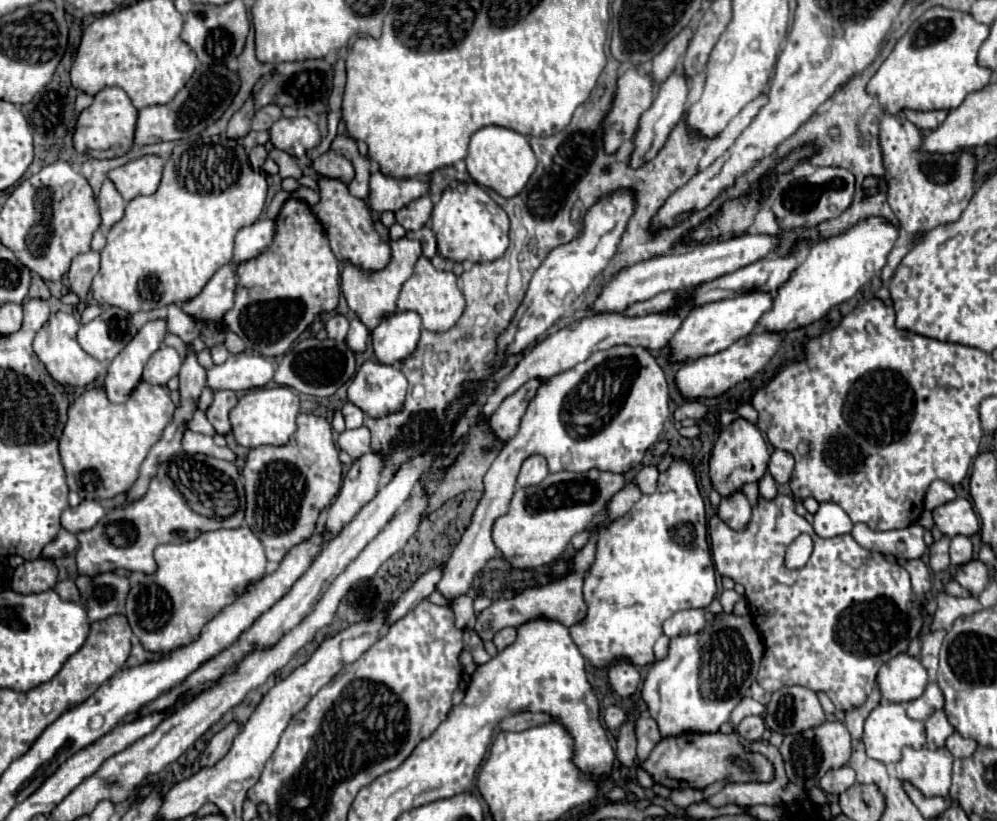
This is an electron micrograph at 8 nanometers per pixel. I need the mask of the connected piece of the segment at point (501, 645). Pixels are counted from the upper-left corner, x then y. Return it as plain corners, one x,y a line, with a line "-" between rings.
504,628
504,630
500,630
496,636
494,636
494,644
496,644
496,648
498,648
498,652
500,650
504,650
508,644
512,644
516,640
516,628

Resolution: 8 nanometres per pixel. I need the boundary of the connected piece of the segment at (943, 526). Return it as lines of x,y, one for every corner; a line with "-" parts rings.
956,498
944,506
938,506
934,512
934,522
940,532
948,538
952,536
974,536
980,530
978,516
972,510
972,504
964,498

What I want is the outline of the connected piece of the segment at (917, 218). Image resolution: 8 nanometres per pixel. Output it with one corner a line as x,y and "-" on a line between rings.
884,114
880,118
880,146
884,154
884,164
888,168
888,204
894,210
900,228
906,230
908,234
926,234
932,228
952,224
960,218
964,212
966,204
970,202
974,194
974,168
976,168
976,158
968,152
956,152
956,154
928,154
920,150
922,142
922,132
906,120
902,114

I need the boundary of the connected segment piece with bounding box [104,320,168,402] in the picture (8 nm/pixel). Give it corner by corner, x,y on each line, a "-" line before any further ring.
166,320
146,322
128,346
110,362
104,378
104,390
110,402
128,400
126,396
140,382
146,360
160,348
166,332

